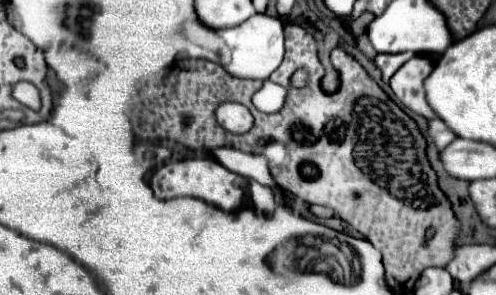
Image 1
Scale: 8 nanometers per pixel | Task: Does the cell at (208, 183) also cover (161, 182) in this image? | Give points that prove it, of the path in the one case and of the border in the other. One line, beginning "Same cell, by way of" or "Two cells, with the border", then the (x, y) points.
Same cell, by way of (185, 186)

